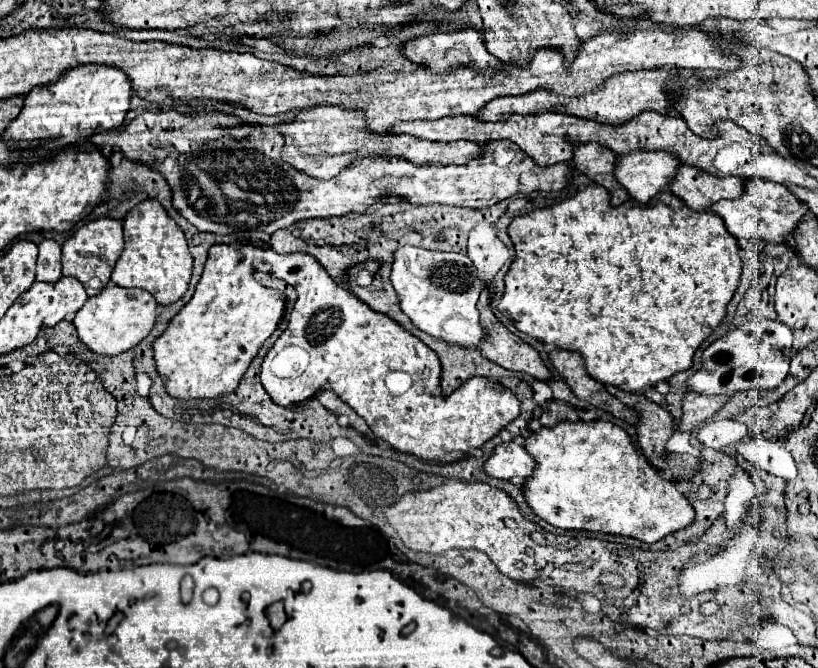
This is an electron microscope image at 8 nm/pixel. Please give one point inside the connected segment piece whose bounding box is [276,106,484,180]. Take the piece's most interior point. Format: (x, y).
(322, 140)

